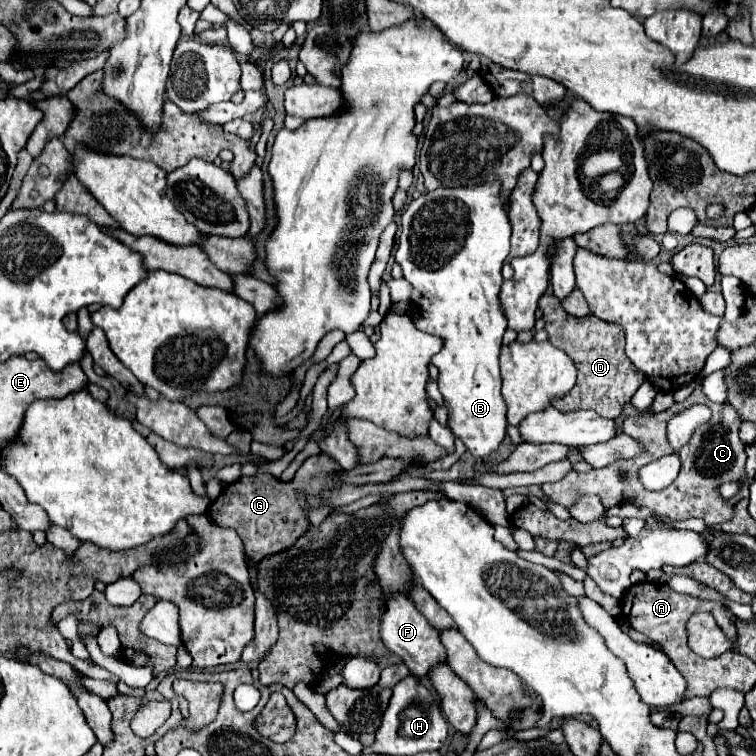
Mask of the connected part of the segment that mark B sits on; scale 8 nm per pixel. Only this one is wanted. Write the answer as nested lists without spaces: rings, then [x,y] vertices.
[[[495,178],[493,182],[477,186],[437,188],[435,192],[421,194],[403,208],[399,246],[395,252],[395,262],[401,266],[403,278],[413,288],[411,302],[421,316],[415,320],[415,326],[421,332],[443,338],[443,348],[431,358],[431,364],[439,368],[439,390],[449,410],[447,426],[457,438],[461,438],[475,458],[489,456],[507,434],[507,408],[501,396],[499,365],[501,340],[507,330],[507,322],[505,314],[501,314],[497,294],[503,282],[501,266],[509,254],[511,222],[507,218],[507,204],[499,196],[501,190],[501,180]]]

